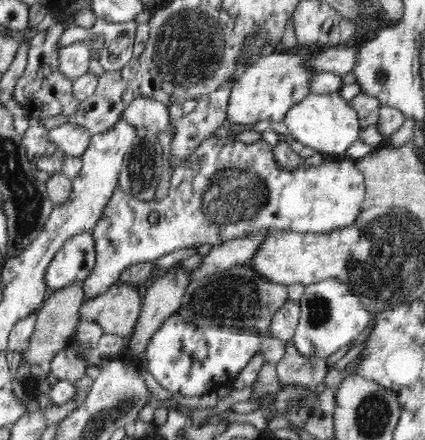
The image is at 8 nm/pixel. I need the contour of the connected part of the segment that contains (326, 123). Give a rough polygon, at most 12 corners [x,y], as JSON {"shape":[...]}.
{"shape":[[340,92],[312,94],[284,116],[295,140],[344,157],[360,121]]}

